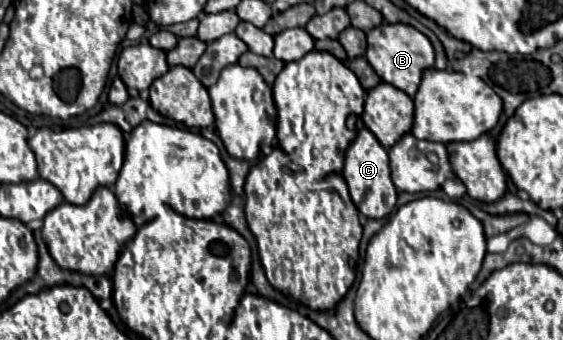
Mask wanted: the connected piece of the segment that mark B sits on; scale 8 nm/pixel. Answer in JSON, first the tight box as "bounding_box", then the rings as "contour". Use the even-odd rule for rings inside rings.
{"bounding_box":[365,22,435,96],"contour":[[[385,22],[367,32],[367,44],[369,46],[367,46],[365,58],[369,60],[373,70],[381,76],[381,80],[397,86],[409,96],[415,96],[423,70],[431,68],[435,60],[435,52],[433,52],[429,38],[409,24],[387,24]]]}

